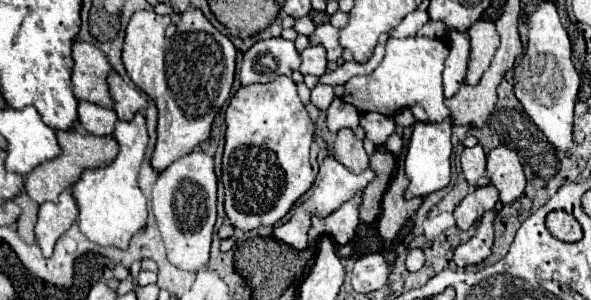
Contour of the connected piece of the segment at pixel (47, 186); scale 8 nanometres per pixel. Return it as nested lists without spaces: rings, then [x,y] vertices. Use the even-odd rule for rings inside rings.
[[[67,130],[67,132],[57,132],[57,140],[59,146],[63,150],[63,154],[55,160],[49,160],[47,164],[41,164],[39,168],[35,168],[35,172],[29,172],[25,176],[25,192],[37,202],[55,202],[59,198],[59,194],[63,190],[71,190],[73,184],[81,178],[81,174],[85,170],[95,170],[95,168],[103,168],[109,166],[117,152],[119,152],[119,144],[113,136],[93,136],[93,134],[85,134],[85,132],[77,132],[77,130]]]

